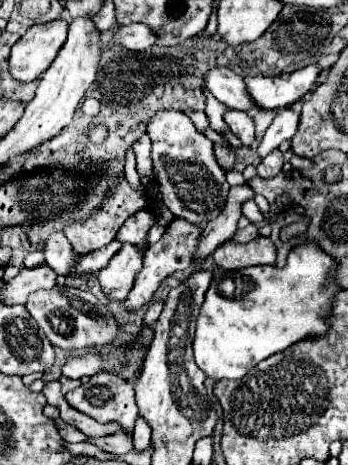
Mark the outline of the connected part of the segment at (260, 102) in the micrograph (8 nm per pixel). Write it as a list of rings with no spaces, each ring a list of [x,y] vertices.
[[[311,64],[307,68],[291,72],[289,78],[245,76],[243,80],[247,82],[247,92],[251,94],[251,98],[255,98],[255,106],[259,106],[261,110],[279,110],[303,98],[317,82],[317,76],[319,68]]]

